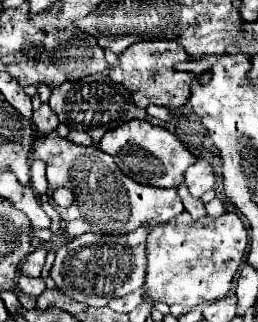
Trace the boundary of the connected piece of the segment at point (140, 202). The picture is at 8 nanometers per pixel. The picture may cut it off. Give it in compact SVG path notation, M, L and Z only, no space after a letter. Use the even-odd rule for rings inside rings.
M56 132L48 136L38 136L32 146L32 156L42 158L48 164L48 196L50 204L60 212L62 220L68 224L66 234L76 238L86 232L94 234L124 234L130 230L136 230L140 226L154 228L162 222L172 220L174 216L184 212L182 200L176 194L176 190L164 190L164 188L152 188L134 182L132 178L124 176L120 168L114 164L112 156L102 152L96 146L76 146L64 138L60 138ZM56 188L70 188L76 194L76 200L70 208L60 208L52 202L52 192Z

